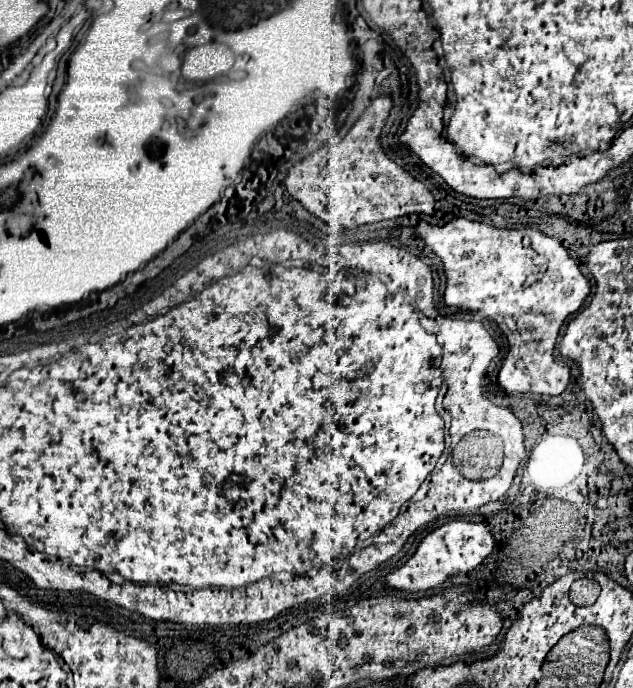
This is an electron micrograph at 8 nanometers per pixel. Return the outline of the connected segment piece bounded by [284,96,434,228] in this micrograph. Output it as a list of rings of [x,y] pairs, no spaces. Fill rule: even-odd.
[[[378,96],[362,112],[362,116],[356,120],[342,142],[318,148],[314,154],[288,170],[288,176],[284,180],[286,190],[316,218],[324,220],[326,224],[336,222],[344,228],[356,228],[362,224],[390,220],[412,212],[434,214],[434,198],[430,190],[406,170],[390,162],[378,144],[378,136],[390,108],[392,100],[388,96]],[[364,208],[374,208],[376,212],[368,212]]]

